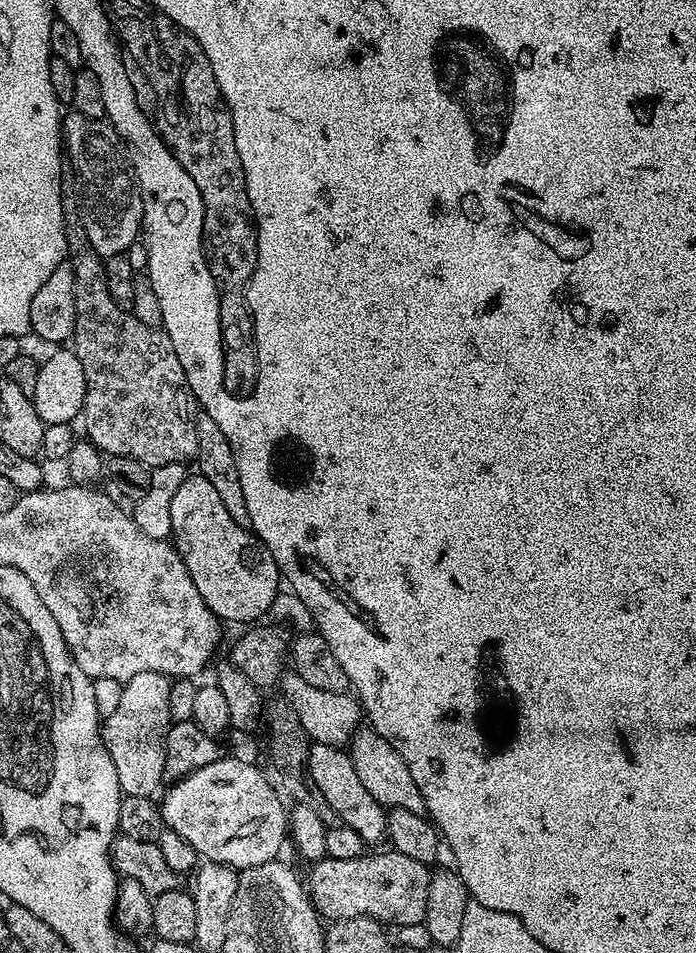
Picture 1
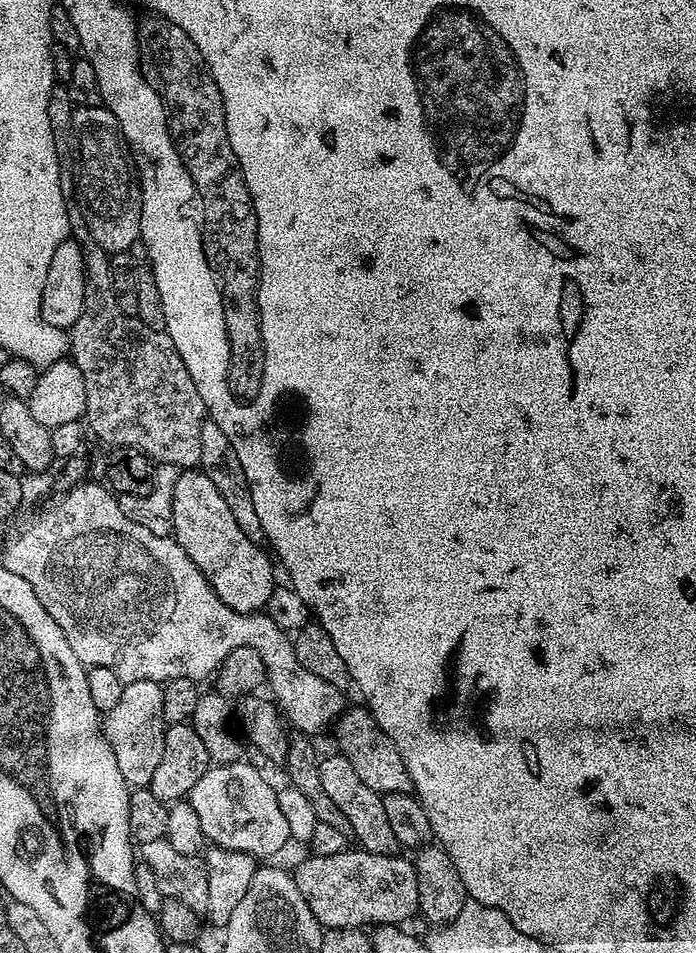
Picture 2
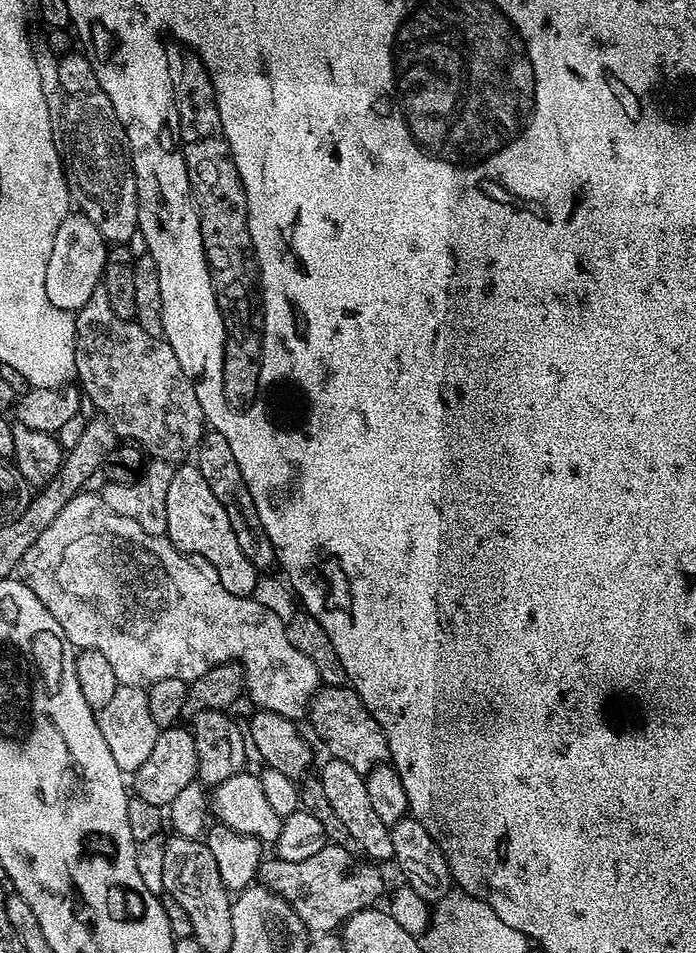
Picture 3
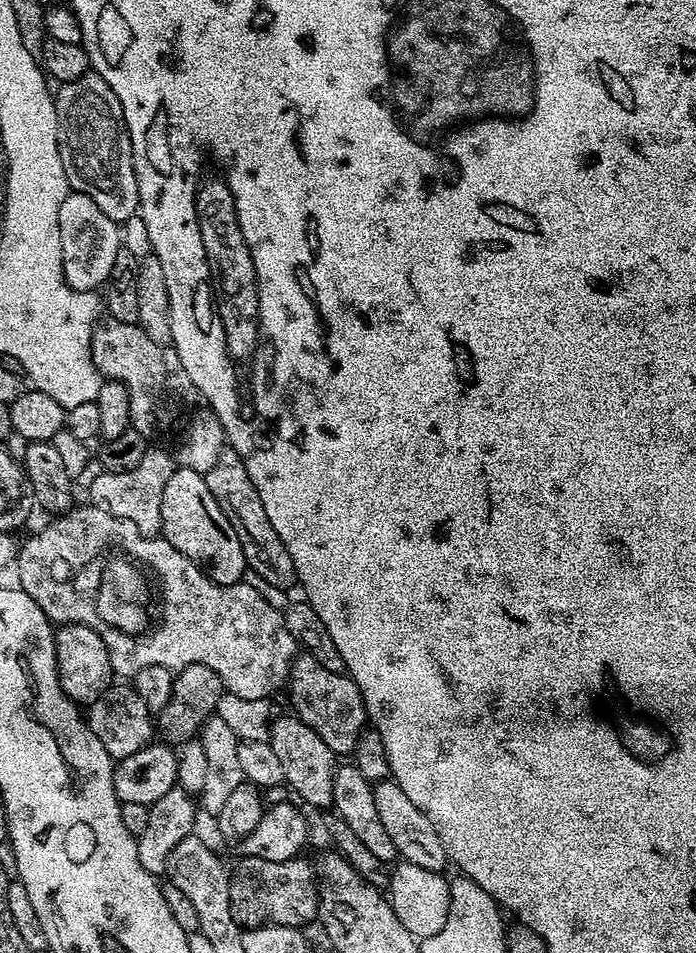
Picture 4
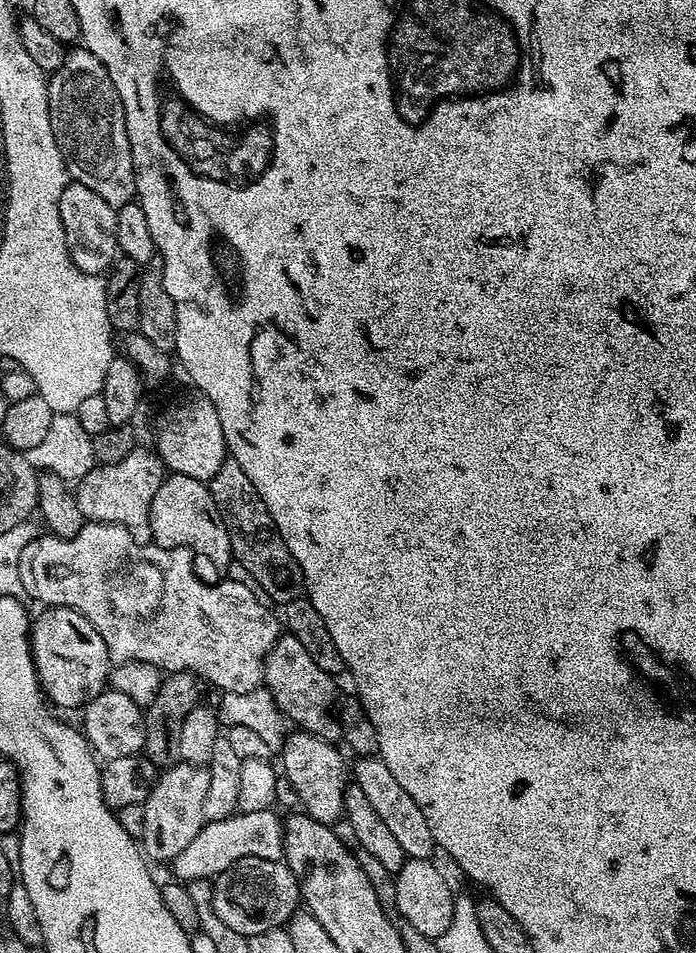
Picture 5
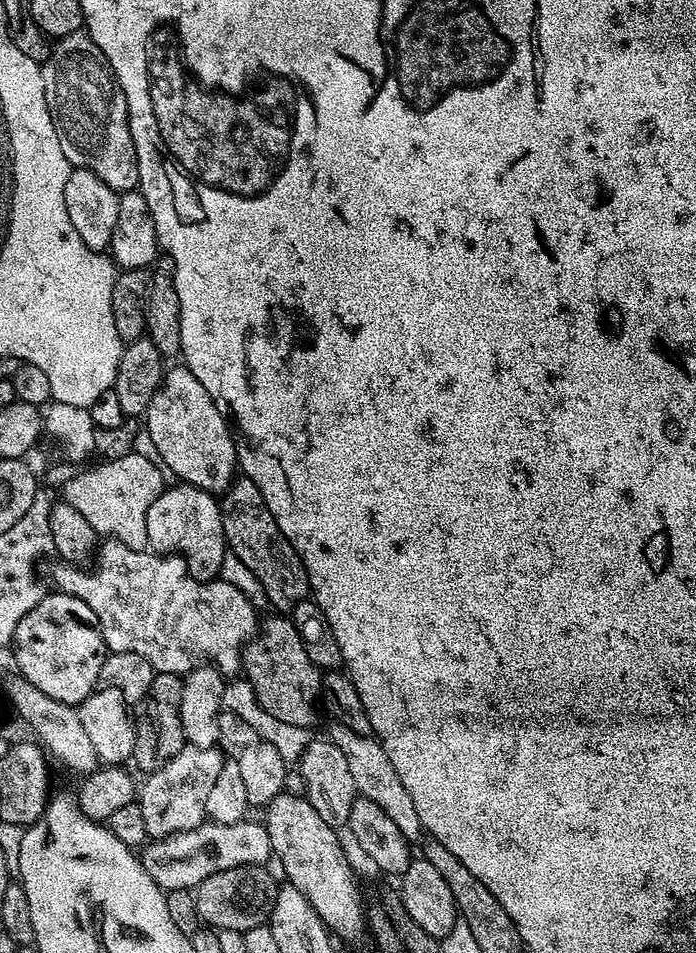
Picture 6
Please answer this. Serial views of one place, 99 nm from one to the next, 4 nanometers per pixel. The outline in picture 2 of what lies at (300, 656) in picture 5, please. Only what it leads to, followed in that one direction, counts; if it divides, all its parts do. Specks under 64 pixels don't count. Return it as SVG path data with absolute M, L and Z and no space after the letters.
M345 707L334 721L336 744L340 747L337 748L339 755L344 756L346 762L350 762L350 766L354 766L358 778L362 778L362 782L366 782L366 786L370 786L370 790L381 794L385 792L411 793L412 780L408 776L406 766L402 762L394 742L376 725L376 720L367 707L359 707Z

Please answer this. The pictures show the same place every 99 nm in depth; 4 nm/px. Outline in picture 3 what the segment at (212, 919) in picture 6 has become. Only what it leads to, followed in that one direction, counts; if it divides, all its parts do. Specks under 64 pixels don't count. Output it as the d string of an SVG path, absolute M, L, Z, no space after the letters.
M331 842L304 861L273 859L270 888L312 934L335 933L353 912L377 903L384 880L379 867L364 862L355 864L353 853Z

